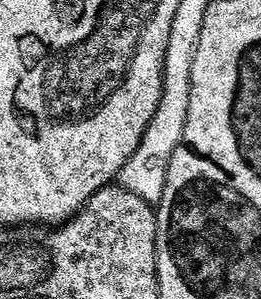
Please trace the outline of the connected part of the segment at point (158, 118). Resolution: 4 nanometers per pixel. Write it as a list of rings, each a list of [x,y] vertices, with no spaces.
[[[185,53],[185,55],[168,54],[164,66],[162,101],[158,107],[158,113],[146,129],[134,157],[130,157],[130,161],[126,161],[126,165],[120,170],[119,186],[134,193],[134,197],[142,197],[142,201],[153,205],[159,205],[166,193],[170,161],[174,157],[174,149],[178,149],[178,145],[182,141],[182,133],[188,124],[190,73],[194,73],[194,57],[191,53]]]

